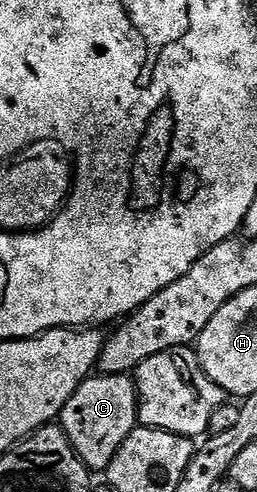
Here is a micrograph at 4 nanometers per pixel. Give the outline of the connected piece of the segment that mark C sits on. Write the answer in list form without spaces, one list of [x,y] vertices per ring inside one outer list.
[[[129,374],[90,375],[63,406],[59,417],[60,424],[74,454],[78,456],[76,459],[94,473],[104,473],[111,458],[115,458],[119,446],[123,446],[134,428],[138,427],[136,379]]]

